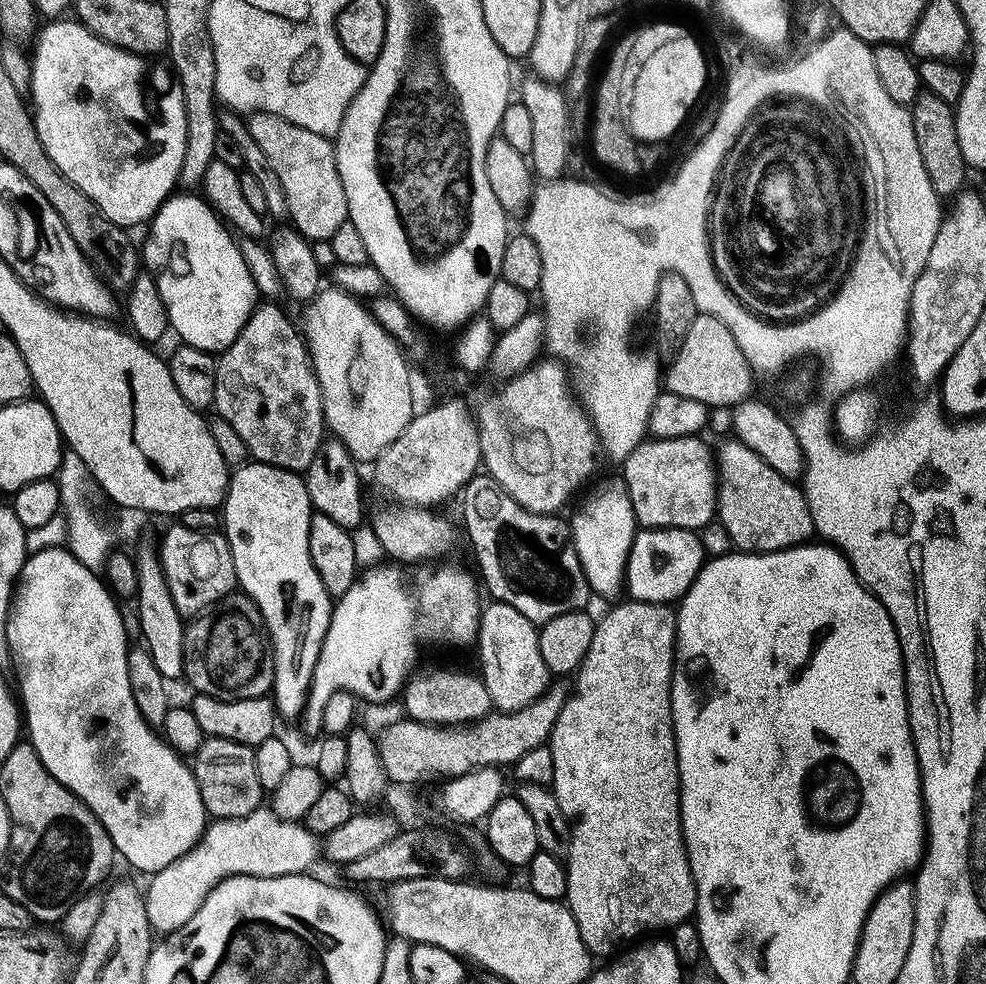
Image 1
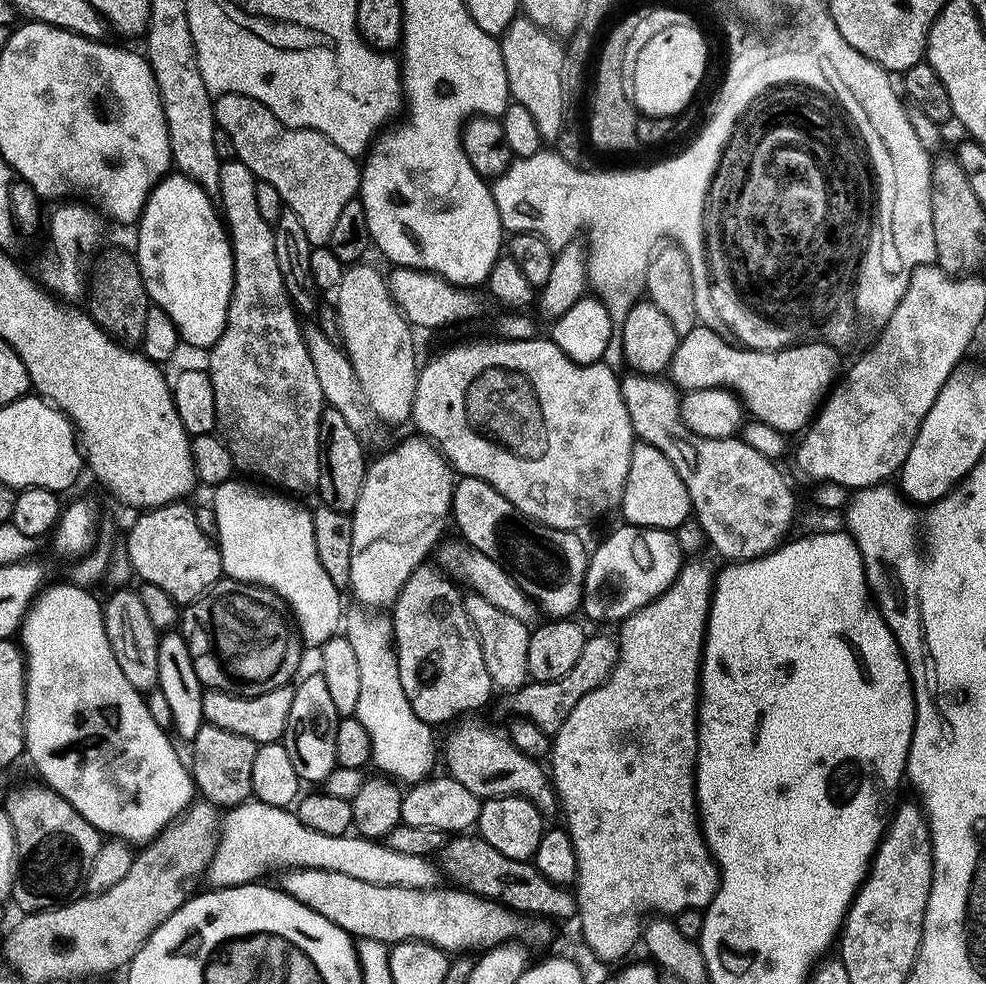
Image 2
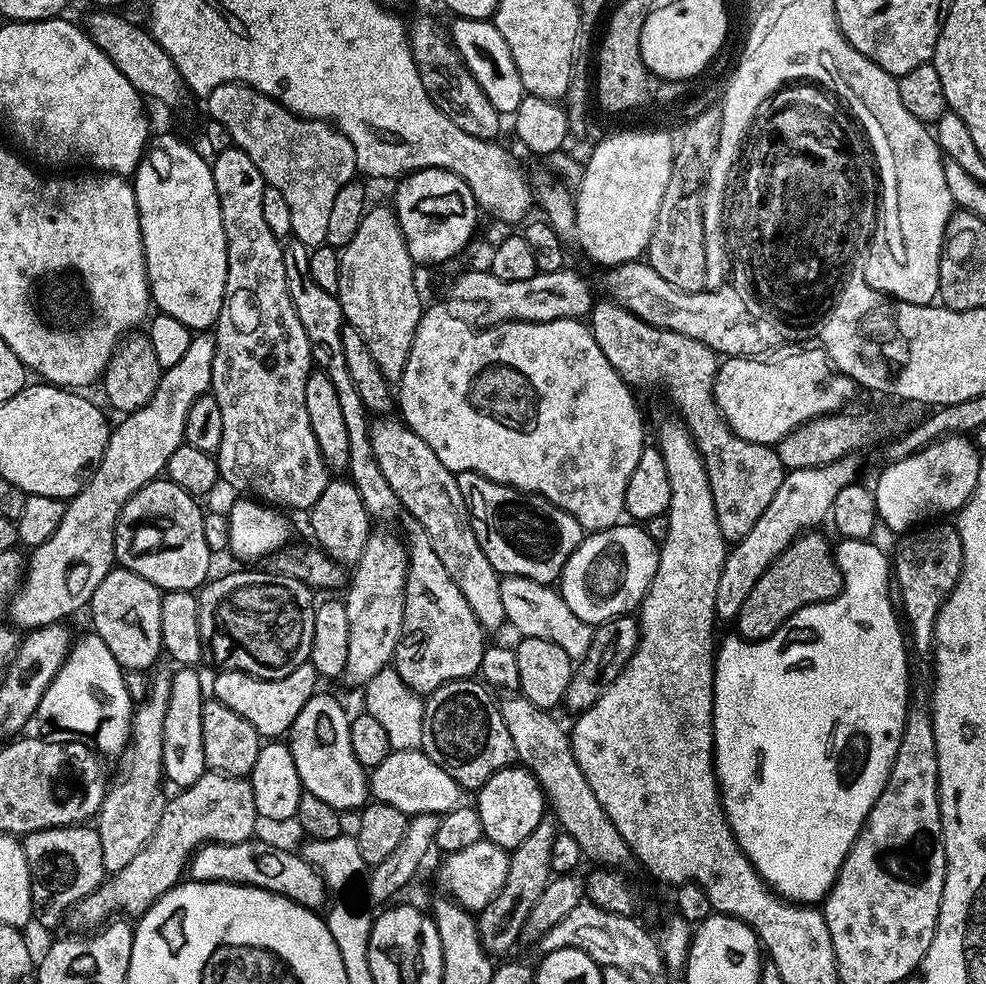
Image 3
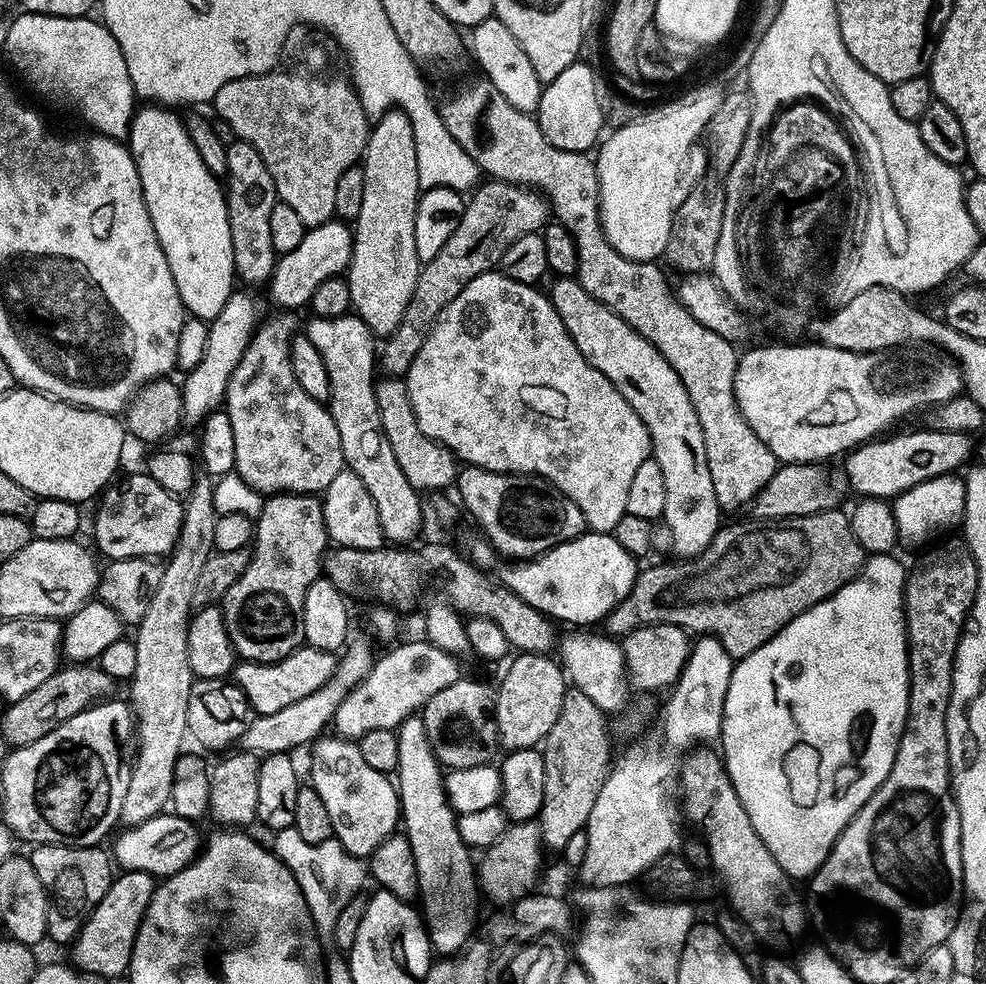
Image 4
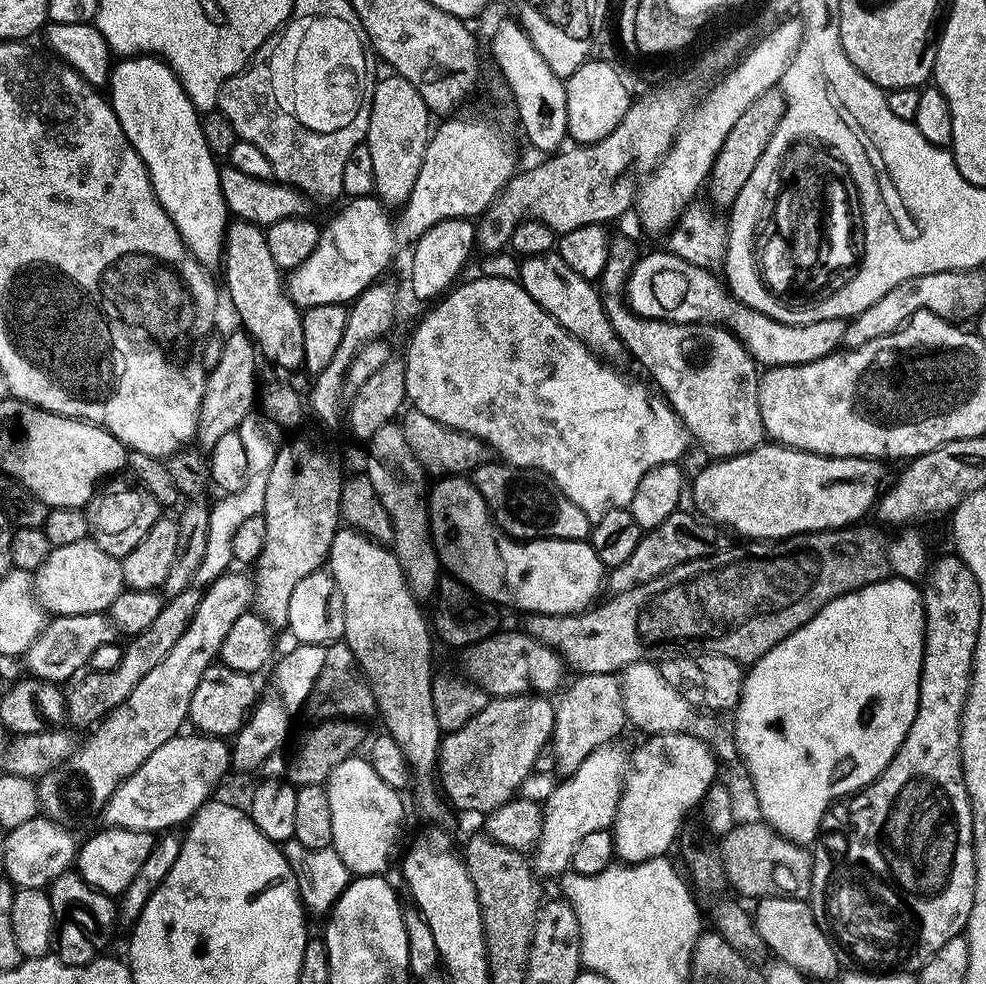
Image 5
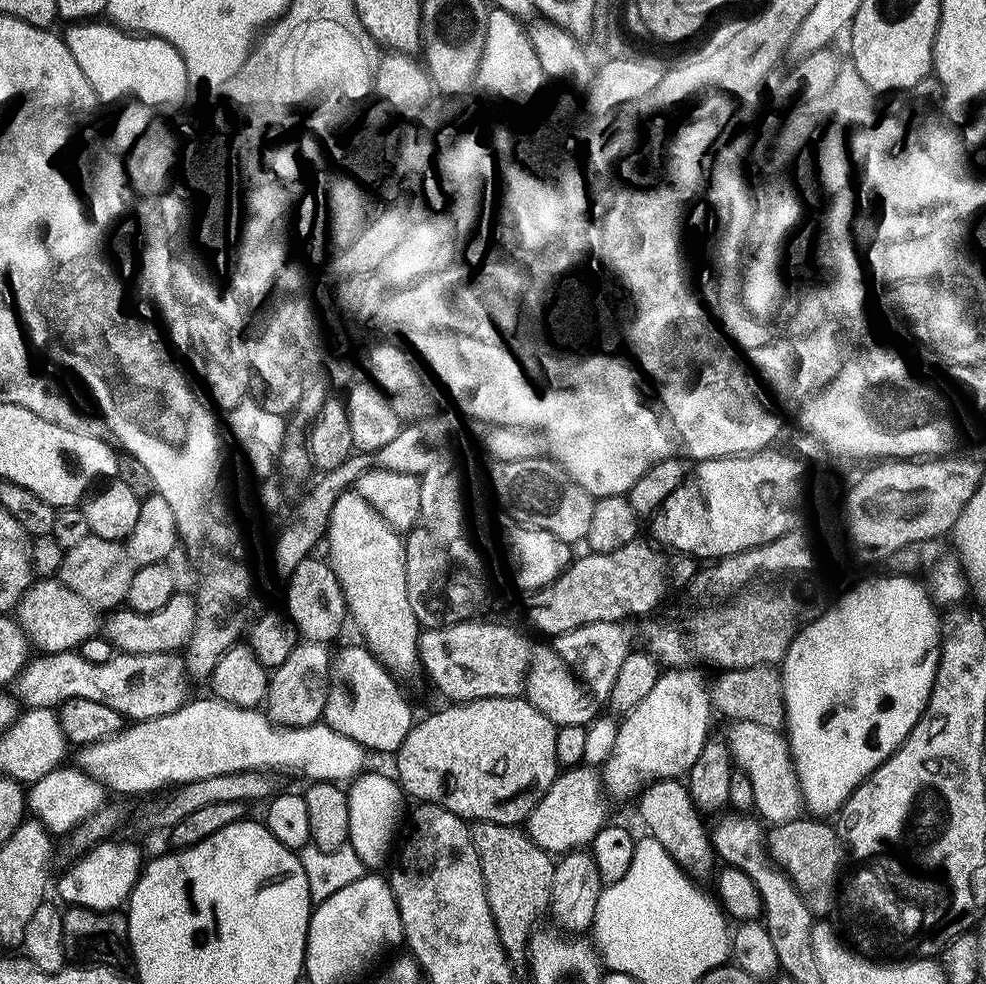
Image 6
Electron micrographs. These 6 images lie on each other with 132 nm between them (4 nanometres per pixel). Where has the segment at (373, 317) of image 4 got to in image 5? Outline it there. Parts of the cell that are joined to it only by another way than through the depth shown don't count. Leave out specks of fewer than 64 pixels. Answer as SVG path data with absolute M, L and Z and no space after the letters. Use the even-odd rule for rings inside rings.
M399 78L393 79L393 81L393 84L391 84L390 81L384 80L377 88L375 85L371 89L372 113L368 123L366 143L370 150L370 159L374 164L375 195L385 205L393 206L392 204L396 204L395 206L400 206L414 190L414 182L417 181L418 172L422 167L423 155L426 152L430 135L430 127L428 128L430 113L428 107L422 102L418 90L414 90L414 86L410 86L410 82Z

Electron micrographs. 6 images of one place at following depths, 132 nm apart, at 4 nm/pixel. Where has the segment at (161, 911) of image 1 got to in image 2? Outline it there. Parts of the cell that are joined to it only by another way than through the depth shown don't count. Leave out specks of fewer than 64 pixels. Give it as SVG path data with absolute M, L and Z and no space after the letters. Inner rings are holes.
M255 798L245 800L237 808L227 809L220 825L216 849L206 867L206 877L212 883L209 885L213 889L237 888L240 884L259 881L263 877L260 875L272 867L276 867L276 870L334 870L338 874L350 874L350 878L362 878L362 882L374 882L378 886L434 888L438 884L438 868L431 859L398 854L387 843L365 840L359 834L318 834L318 830L302 826L295 811L275 808Z

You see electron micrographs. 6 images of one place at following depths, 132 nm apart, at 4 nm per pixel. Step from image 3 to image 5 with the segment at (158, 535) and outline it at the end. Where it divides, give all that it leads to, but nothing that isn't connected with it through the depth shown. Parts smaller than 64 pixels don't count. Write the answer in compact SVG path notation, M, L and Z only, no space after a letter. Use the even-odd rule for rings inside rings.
M127 479L119 480L105 483L86 505L86 511L90 539L102 546L106 554L123 558L130 554L130 550L134 550L134 546L138 546L138 542L142 542L142 538L146 538L146 534L150 534L150 526L154 526L154 522L162 515L162 509L150 490Z

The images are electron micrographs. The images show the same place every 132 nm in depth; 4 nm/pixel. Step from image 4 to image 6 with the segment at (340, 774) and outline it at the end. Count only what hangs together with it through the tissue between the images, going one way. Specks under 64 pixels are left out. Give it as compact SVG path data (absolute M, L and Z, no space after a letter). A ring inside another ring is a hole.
M368 770L357 776L346 788L348 794L348 844L354 850L356 857L360 859L360 863L368 870L380 870L384 863L384 867L389 863L390 852L388 856L388 847L391 846L392 839L394 839L393 844L397 839L398 825L402 820L402 812L400 816L402 789L391 775L388 776L383 776L380 772Z

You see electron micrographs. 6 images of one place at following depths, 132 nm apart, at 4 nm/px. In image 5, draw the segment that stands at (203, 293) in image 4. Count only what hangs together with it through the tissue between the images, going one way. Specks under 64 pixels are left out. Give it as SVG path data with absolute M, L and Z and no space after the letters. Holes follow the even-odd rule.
M155 54L129 56L121 59L111 69L106 92L126 138L146 166L158 202L174 222L182 242L188 247L188 253L204 265L205 269L212 270L215 264L217 267L224 255L224 234L230 223L230 213L222 198L217 157L208 149L200 125L201 113L192 105L192 99L180 85L180 77L173 72L168 63Z

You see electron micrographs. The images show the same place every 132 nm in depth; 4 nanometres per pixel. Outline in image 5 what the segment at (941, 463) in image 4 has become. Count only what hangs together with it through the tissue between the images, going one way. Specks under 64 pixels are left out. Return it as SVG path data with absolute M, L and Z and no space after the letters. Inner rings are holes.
M765 442L753 452L738 454L737 456L725 456L723 458L713 459L712 464L708 464L696 476L696 481L690 484L690 500L696 503L695 511L705 520L711 520L717 526L725 524L728 528L733 528L740 535L740 538L748 540L784 540L787 536L797 536L803 532L828 532L832 528L847 528L855 525L864 515L873 511L878 497L881 495L882 487L880 483L884 480L884 468L879 459L866 456L819 456L813 452L803 452L797 448L787 448L784 444L775 442Z

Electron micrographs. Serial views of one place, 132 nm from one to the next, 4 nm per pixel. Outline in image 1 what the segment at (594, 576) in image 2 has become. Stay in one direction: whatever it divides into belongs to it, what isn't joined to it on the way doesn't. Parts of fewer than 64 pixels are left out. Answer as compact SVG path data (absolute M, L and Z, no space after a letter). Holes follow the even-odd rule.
M646 528L637 531L628 551L628 568L624 572L627 595L642 602L671 605L683 597L705 563L704 547L693 529Z

